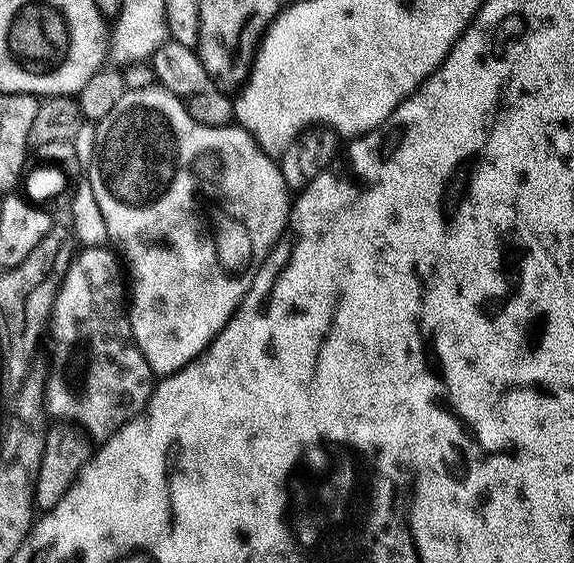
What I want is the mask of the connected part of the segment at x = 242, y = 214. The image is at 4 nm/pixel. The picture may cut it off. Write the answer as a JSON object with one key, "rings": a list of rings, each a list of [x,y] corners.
{"rings":[[[163,87],[126,89],[112,111],[100,118],[93,128],[94,150],[90,153],[90,163],[88,159],[88,180],[100,214],[104,217],[109,240],[114,245],[118,244],[117,252],[124,258],[128,270],[128,316],[134,342],[155,375],[169,375],[180,371],[191,359],[200,356],[210,345],[210,340],[226,326],[228,319],[238,309],[238,304],[256,279],[258,268],[278,244],[282,234],[287,232],[292,190],[286,185],[281,164],[271,154],[265,153],[254,142],[252,135],[248,135],[248,131],[234,123],[224,127],[204,127],[204,123],[196,123],[196,119],[188,115],[185,100]]]}

